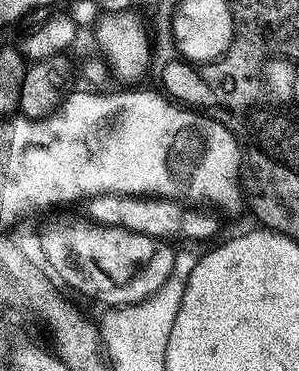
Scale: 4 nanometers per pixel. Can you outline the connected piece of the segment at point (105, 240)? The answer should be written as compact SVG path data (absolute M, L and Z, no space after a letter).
M57 215L40 232L43 253L48 270L58 275L67 286L81 295L94 295L110 308L142 302L149 294L159 290L172 271L174 248L164 239L140 235L125 227L105 227L92 218L76 219L73 215Z

